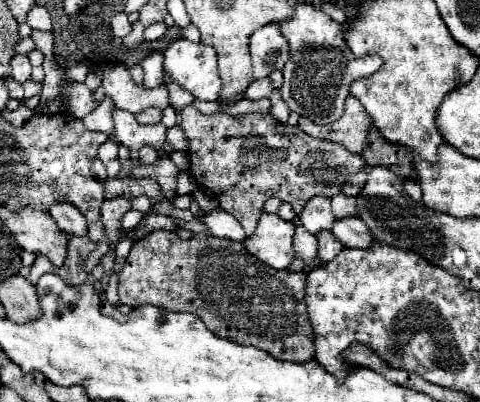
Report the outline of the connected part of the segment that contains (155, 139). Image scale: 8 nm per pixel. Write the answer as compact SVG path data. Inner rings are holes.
M113 110L113 122L115 122L115 136L121 144L125 144L129 150L141 150L143 146L151 146L155 150L163 150L167 154L173 152L171 144L167 142L167 128L157 124L139 124L131 112L125 110Z

